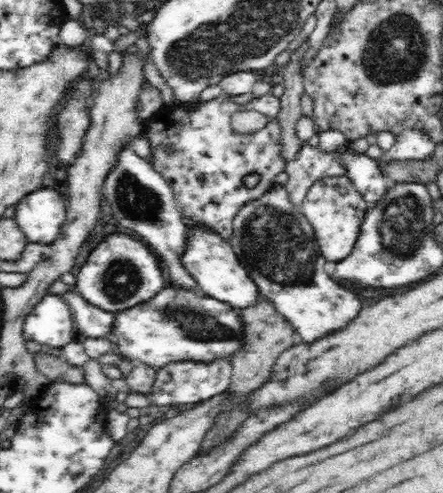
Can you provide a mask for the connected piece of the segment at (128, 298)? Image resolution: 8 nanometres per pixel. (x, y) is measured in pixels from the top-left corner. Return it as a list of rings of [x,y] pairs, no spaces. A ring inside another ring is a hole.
[[[125,233],[110,234],[80,267],[76,290],[91,305],[116,313],[152,298],[164,288],[163,268],[147,245]]]

